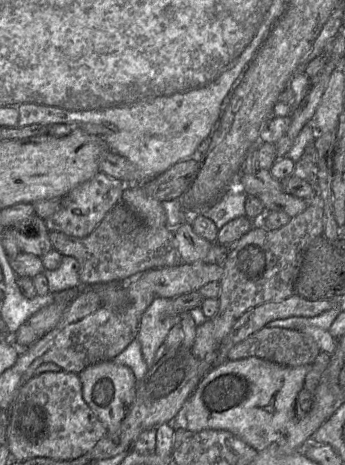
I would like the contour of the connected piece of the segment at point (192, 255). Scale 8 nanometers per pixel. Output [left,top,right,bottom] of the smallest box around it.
[173,222,211,264]

